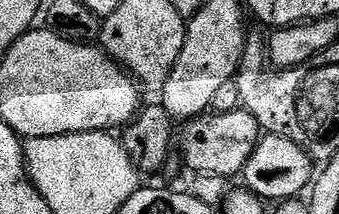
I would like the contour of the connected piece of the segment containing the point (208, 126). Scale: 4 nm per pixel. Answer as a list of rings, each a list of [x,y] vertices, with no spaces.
[[[238,108],[227,112],[226,114],[214,114],[206,112],[198,118],[192,118],[184,123],[185,131],[181,134],[180,157],[183,159],[183,166],[186,171],[194,170],[194,175],[213,175],[226,180],[232,180],[233,177],[240,175],[244,171],[247,160],[251,152],[255,152],[257,142],[261,139],[262,129],[258,124],[255,115],[249,113],[244,108]]]

